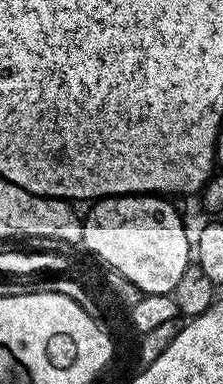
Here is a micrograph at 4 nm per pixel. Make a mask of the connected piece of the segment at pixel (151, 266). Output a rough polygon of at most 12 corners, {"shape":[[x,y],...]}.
{"shape":[[100,198],[81,245],[143,295],[192,265],[173,201]]}

